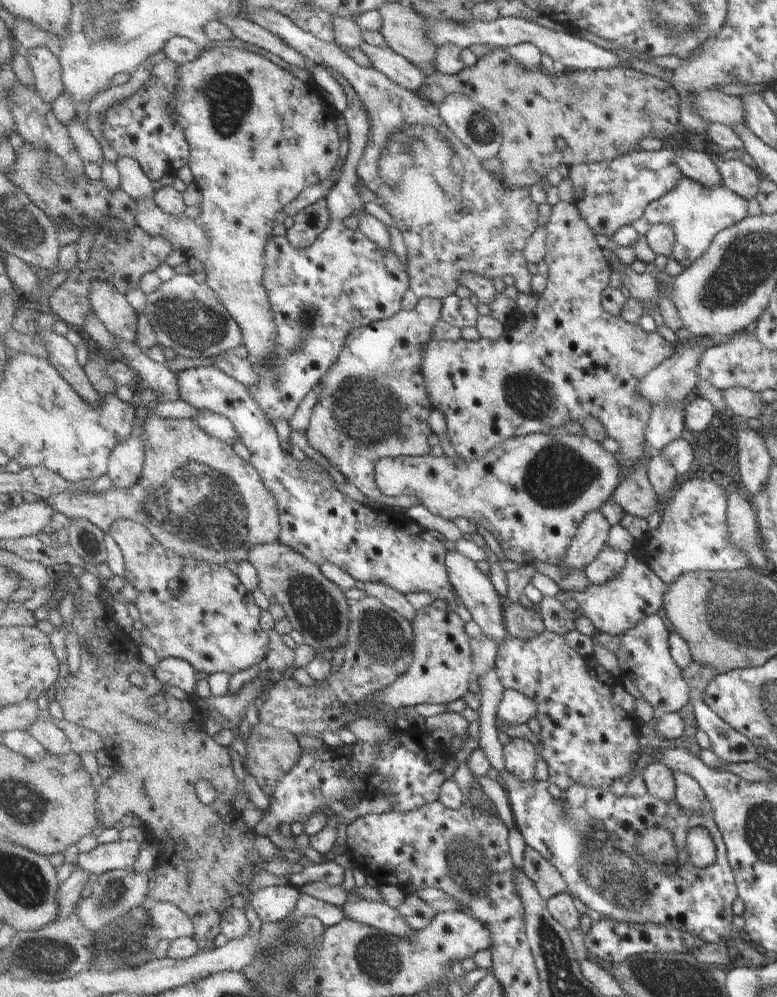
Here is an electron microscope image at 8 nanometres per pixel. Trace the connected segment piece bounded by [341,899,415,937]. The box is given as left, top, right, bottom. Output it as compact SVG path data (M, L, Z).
M360 899L358 902L345 902L341 906L346 918L395 934L397 937L412 937L415 930L408 926L396 908L389 908L384 903L375 903Z

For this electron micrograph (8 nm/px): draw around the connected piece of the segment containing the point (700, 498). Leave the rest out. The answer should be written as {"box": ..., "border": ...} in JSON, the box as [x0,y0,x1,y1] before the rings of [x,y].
{"box":[633,476,751,586],"border":[[[688,476],[682,479],[679,486],[671,492],[671,496],[661,501],[660,514],[662,522],[656,530],[650,530],[649,536],[643,541],[634,540],[633,549],[642,560],[645,560],[651,569],[667,585],[671,586],[684,575],[693,572],[730,572],[751,567],[748,559],[728,544],[726,536],[726,498],[723,490],[713,482],[709,476]]]}

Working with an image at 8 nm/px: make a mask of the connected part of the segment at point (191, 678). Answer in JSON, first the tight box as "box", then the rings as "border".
{"box":[153,657,198,698],"border":[[[178,657],[169,658],[161,660],[153,670],[162,684],[182,689],[187,696],[194,698],[198,671],[189,662]]]}

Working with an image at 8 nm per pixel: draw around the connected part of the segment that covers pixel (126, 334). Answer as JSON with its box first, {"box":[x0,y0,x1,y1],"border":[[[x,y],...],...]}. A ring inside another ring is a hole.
{"box":[89,281,139,344],"border":[[[93,281],[89,301],[97,318],[111,335],[137,344],[139,314],[111,282]]]}

